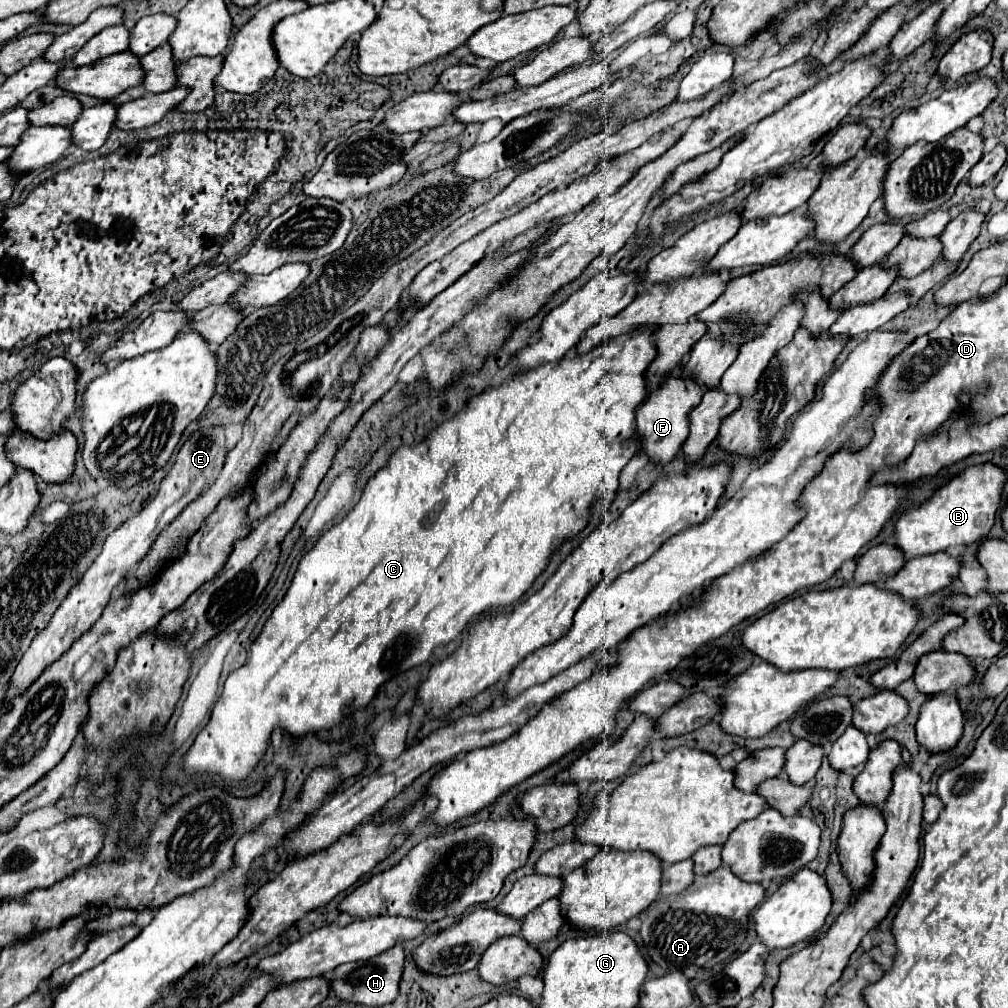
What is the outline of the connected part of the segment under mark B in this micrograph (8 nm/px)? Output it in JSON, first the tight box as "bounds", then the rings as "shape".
{"bounds":[895,461,1007,557],"shape":[[[991,461],[967,467],[963,473],[945,483],[931,499],[903,511],[895,525],[897,547],[903,549],[907,557],[919,557],[983,539],[991,531],[995,515],[1003,503],[1005,483],[1007,471]]]}

